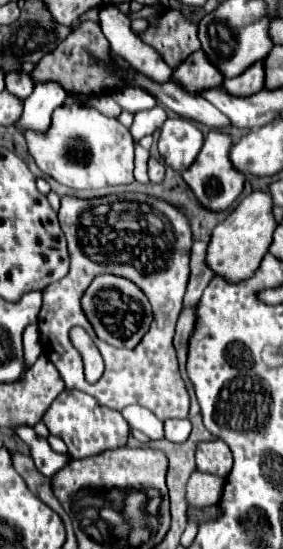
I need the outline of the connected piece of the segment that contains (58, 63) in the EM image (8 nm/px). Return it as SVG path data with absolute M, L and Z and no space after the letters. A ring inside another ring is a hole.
M85 21L73 29L73 33L45 59L39 61L37 69L31 73L33 79L39 81L59 81L63 89L71 95L101 95L103 91L123 87L125 83L117 79L111 71L111 63L115 63L109 55L109 41L105 39L99 23Z

